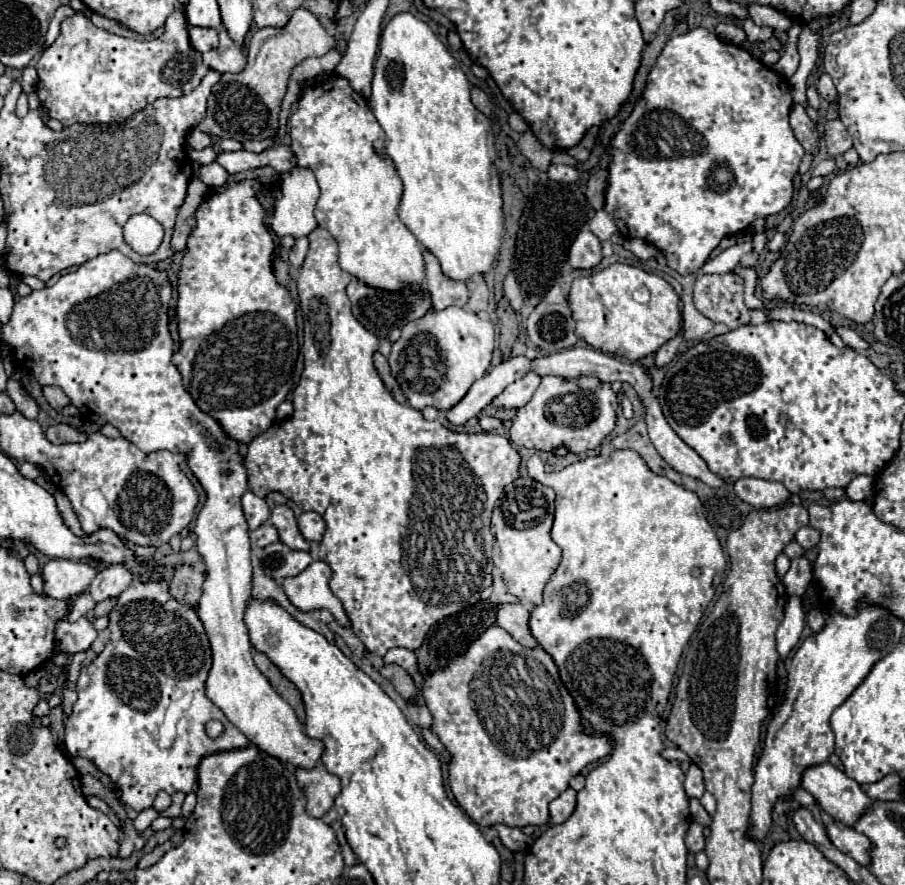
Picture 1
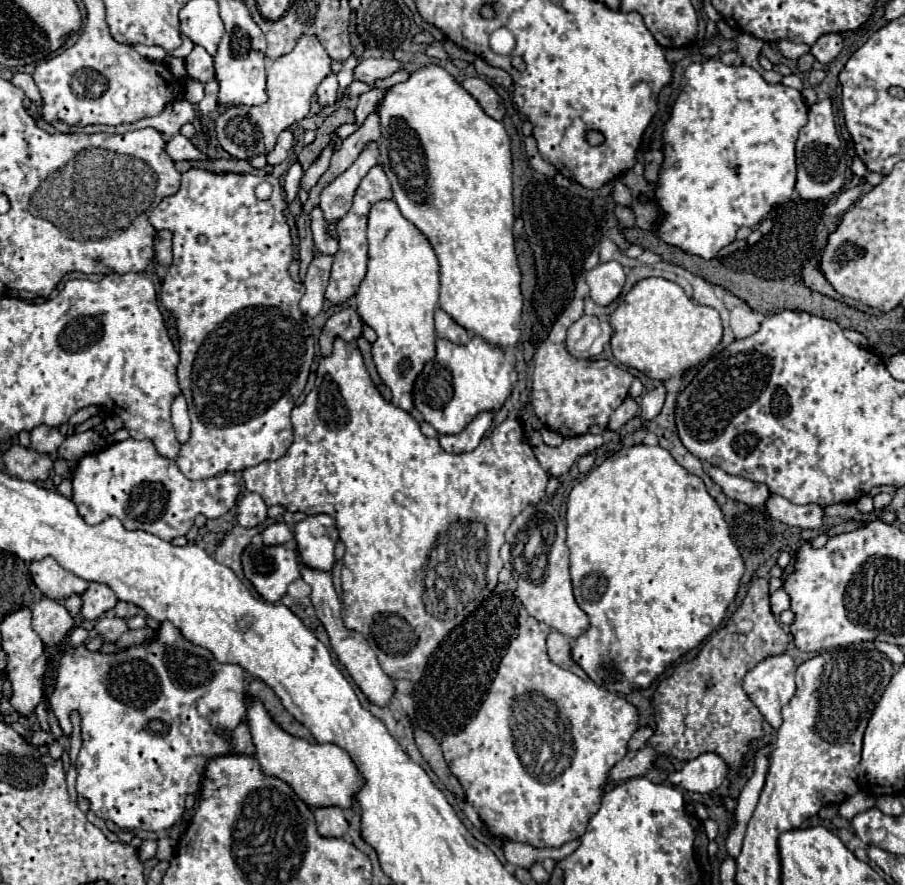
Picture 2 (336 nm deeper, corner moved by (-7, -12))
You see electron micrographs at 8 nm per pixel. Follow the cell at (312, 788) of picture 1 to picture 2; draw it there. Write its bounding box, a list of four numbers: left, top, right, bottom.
[313,807,347,837]

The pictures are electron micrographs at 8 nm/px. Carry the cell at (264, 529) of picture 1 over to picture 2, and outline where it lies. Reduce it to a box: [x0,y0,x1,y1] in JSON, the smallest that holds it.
[261,523,293,545]

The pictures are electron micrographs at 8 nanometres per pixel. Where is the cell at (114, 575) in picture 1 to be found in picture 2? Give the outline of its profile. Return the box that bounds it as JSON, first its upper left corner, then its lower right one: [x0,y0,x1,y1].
[81,583,117,621]

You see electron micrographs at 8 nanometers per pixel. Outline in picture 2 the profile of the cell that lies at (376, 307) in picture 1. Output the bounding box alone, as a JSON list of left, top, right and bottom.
[319,307,363,357]

